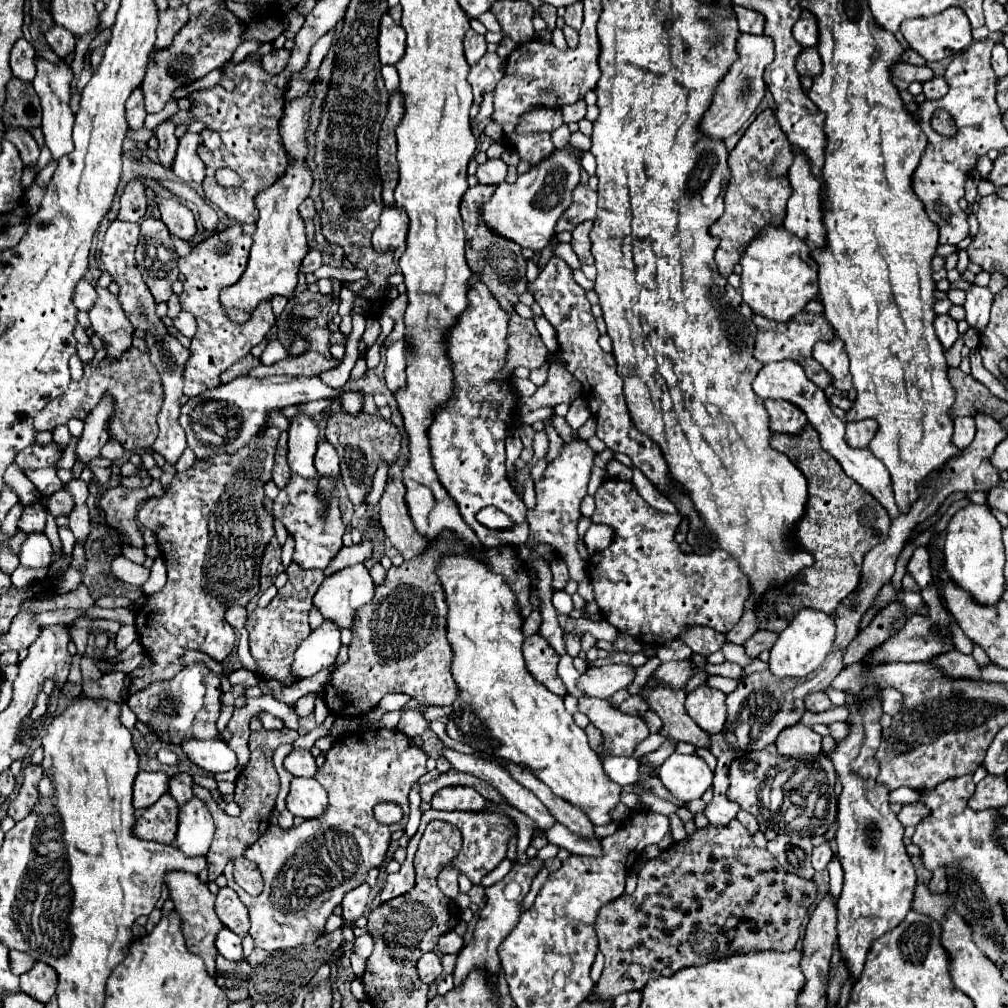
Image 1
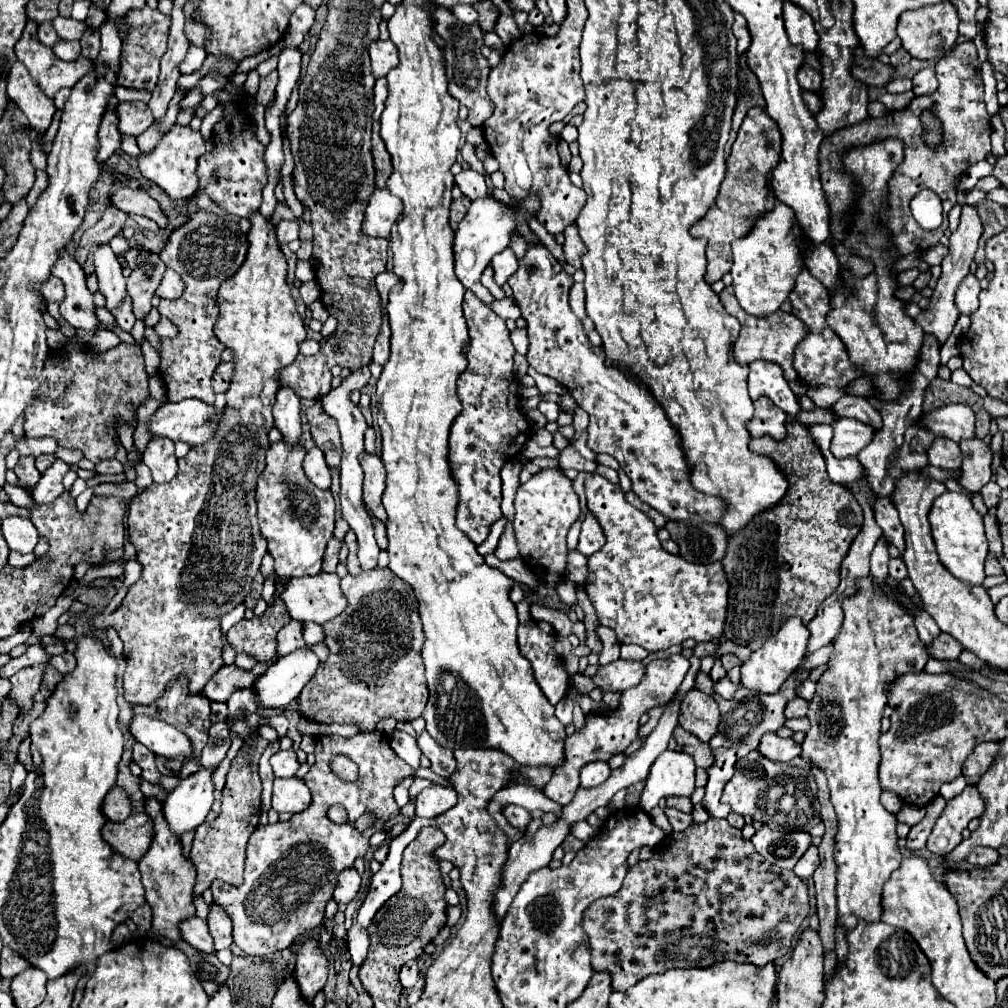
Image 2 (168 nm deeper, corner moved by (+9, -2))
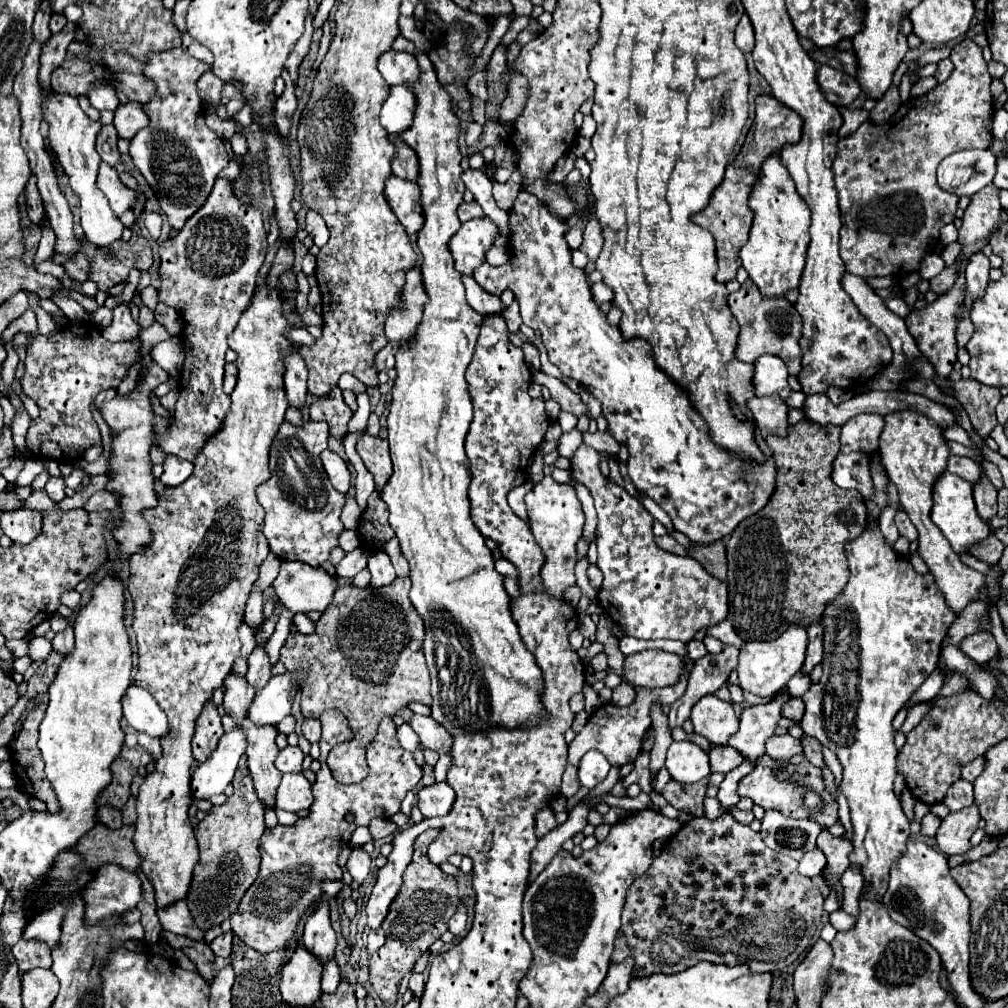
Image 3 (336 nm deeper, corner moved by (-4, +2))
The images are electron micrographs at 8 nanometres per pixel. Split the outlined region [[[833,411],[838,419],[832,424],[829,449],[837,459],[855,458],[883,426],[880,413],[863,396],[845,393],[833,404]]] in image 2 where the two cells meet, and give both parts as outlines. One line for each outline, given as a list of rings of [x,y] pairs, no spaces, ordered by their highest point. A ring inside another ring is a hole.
[[[845,393],[840,400],[833,404],[833,411],[837,412],[837,417],[855,418],[863,424],[869,424],[875,431],[880,431],[883,426],[880,413],[863,396]]]
[[[837,417],[832,424],[830,452],[837,459],[855,458],[860,450],[870,444],[875,434],[874,428],[850,417]]]

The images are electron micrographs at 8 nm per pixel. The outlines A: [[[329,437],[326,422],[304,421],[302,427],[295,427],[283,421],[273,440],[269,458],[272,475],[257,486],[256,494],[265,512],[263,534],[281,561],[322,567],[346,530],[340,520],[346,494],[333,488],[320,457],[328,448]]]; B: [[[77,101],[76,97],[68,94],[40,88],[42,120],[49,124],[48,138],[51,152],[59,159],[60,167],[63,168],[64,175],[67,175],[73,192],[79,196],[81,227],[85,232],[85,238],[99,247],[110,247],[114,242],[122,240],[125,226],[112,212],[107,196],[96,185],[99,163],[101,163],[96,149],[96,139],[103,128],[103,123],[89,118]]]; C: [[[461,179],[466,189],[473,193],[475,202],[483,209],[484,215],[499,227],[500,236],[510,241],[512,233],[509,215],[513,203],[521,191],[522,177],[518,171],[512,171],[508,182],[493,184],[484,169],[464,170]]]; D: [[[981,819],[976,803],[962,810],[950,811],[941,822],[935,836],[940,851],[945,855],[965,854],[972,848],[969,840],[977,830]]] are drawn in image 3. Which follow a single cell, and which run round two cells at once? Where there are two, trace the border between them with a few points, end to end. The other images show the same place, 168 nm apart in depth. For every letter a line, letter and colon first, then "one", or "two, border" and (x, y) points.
A: one
B: one
C: two, border (494, 184), (492, 186), (492, 197), (500, 207), (510, 212)
D: one

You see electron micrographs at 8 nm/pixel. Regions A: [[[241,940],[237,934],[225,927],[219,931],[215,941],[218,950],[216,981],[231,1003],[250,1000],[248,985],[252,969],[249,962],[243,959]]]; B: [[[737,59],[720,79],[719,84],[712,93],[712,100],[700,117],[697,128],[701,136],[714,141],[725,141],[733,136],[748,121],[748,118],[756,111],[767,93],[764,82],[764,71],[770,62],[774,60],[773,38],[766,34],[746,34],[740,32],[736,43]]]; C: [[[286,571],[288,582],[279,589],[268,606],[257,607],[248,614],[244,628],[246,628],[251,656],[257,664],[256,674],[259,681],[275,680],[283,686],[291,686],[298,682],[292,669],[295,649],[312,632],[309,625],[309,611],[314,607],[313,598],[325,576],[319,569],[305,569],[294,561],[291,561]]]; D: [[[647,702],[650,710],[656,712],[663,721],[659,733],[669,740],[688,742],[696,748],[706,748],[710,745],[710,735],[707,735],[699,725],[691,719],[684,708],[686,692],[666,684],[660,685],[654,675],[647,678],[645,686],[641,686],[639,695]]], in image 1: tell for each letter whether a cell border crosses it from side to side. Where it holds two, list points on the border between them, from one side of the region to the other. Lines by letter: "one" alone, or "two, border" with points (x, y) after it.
A: two, border (218, 955), (223, 955), (227, 959), (232, 960), (243, 959)
B: one
C: one
D: one

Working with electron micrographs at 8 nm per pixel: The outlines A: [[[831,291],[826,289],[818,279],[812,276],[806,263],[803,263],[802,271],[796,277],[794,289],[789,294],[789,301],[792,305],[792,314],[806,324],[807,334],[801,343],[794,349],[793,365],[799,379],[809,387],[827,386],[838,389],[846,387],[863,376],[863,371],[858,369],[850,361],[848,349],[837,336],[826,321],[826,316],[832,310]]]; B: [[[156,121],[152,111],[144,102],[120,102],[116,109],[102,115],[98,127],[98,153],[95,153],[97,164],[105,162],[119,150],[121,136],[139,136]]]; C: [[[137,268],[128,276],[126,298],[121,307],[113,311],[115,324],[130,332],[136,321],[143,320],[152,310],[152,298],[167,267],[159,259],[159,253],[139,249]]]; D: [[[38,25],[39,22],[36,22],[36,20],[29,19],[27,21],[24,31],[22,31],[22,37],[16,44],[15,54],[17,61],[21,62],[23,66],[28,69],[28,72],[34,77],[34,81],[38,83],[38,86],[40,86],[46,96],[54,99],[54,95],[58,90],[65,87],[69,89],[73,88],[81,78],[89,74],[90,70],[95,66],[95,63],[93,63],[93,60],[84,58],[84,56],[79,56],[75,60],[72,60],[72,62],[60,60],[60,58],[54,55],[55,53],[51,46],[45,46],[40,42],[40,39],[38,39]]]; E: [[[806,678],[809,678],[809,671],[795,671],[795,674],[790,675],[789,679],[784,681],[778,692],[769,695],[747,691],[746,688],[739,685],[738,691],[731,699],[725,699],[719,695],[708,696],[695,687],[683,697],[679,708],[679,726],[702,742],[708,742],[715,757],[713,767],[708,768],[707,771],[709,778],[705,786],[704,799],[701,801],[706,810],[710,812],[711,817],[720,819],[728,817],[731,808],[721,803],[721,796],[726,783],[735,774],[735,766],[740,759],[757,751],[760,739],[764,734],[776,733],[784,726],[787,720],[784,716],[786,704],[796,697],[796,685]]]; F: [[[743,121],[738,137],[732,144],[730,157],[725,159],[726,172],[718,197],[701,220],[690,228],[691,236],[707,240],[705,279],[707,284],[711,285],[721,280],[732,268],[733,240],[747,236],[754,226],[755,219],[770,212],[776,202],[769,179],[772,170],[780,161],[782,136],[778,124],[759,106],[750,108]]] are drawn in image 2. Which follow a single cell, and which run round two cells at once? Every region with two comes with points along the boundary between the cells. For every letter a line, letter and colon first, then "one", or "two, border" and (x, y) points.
A: one
B: two, border (115, 109), (116, 126), (121, 135)
C: two, border (127, 294), (130, 299), (131, 311), (137, 320)
D: one
E: two, border (715, 697), (714, 699), (719, 710), (719, 724), (716, 733), (709, 742)
F: one

